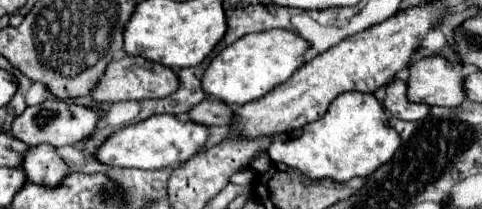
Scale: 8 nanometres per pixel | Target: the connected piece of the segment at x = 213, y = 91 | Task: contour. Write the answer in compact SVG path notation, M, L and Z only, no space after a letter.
M266 30L248 34L214 56L204 72L202 90L206 96L216 98L228 106L242 106L246 102L258 100L268 94L268 90L286 82L302 66L308 48L310 44L290 30Z

